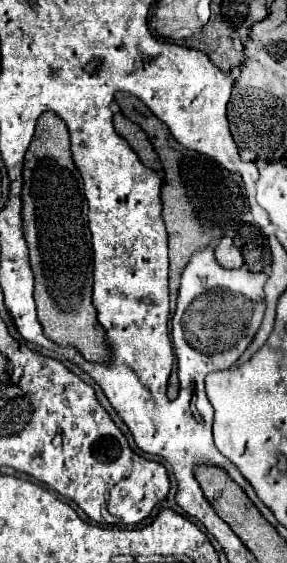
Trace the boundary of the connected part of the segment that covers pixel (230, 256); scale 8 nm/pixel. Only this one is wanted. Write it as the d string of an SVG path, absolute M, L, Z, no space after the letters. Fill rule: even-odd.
M223 237L221 243L215 247L215 257L219 261L221 267L227 267L227 269L239 269L245 261L243 261L243 255L241 251L233 245L233 239L231 237Z

